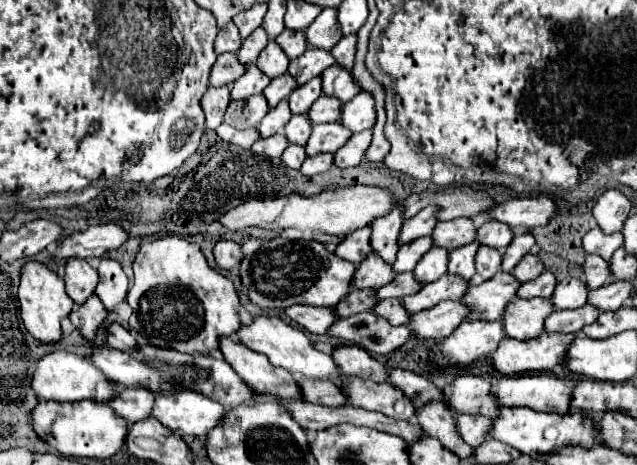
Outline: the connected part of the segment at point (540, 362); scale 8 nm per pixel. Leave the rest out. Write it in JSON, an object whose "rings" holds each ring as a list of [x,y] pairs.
{"rings":[[[542,334],[526,342],[504,338],[498,344],[498,348],[492,352],[490,362],[500,374],[506,374],[506,376],[526,374],[526,372],[548,372],[560,364],[560,358],[564,358],[564,346],[568,346],[568,342],[572,342],[572,336],[564,338],[564,334]]]}

